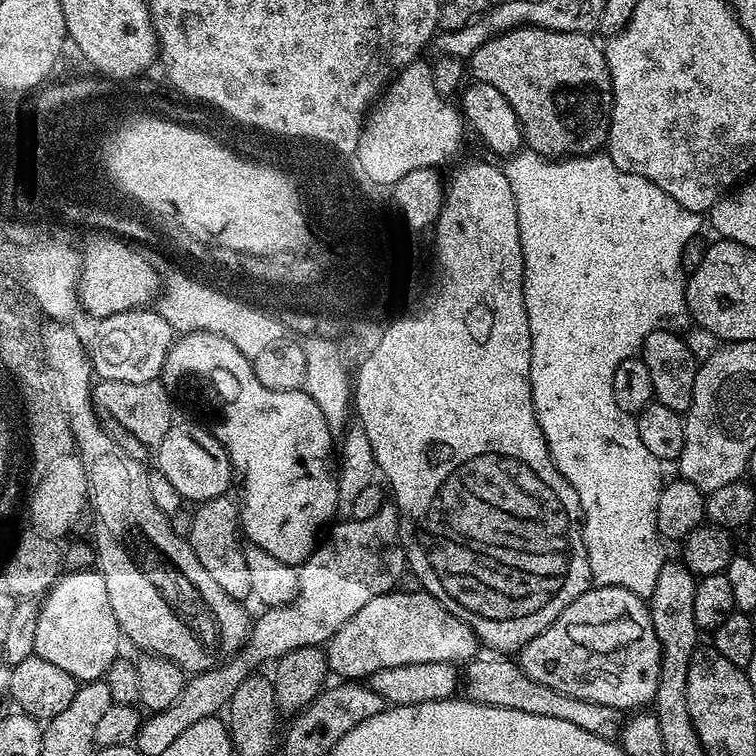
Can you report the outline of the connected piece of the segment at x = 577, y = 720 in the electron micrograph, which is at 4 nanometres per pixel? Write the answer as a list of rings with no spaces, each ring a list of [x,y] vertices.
[[[484,654],[479,658],[467,661],[462,672],[462,692],[465,697],[486,706],[498,706],[506,710],[522,710],[522,714],[538,714],[538,718],[562,718],[562,722],[570,722],[578,726],[578,730],[586,730],[586,734],[594,734],[603,740],[615,741],[622,731],[622,712],[614,706],[602,706],[602,702],[590,702],[586,698],[570,698],[558,690],[550,690],[550,686],[542,686],[542,682],[534,682],[521,669],[515,659],[504,654]]]

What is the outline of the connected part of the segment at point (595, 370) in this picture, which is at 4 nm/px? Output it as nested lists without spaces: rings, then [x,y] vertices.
[[[526,148],[510,156],[503,163],[504,173],[510,188],[514,190],[515,206],[518,210],[519,240],[524,254],[524,305],[530,322],[532,357],[530,358],[530,386],[532,405],[542,434],[548,443],[550,458],[554,466],[576,488],[582,523],[584,526],[584,545],[590,562],[592,584],[596,586],[618,586],[625,588],[641,598],[651,598],[658,582],[658,570],[666,563],[665,545],[656,532],[656,512],[658,498],[664,485],[662,462],[655,458],[642,443],[638,435],[636,419],[631,413],[622,410],[614,399],[612,368],[612,308],[624,308],[624,290],[670,290],[670,266],[668,266],[668,194],[641,175],[630,174],[614,166],[607,153],[592,153],[588,156],[549,158],[538,155]]]

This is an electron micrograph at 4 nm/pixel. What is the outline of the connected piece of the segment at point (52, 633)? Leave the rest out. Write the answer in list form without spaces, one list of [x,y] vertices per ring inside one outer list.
[[[72,570],[61,575],[39,605],[38,626],[34,629],[34,653],[53,666],[66,670],[77,682],[107,677],[108,668],[121,655],[122,633],[110,610],[110,594],[106,594],[106,578],[99,570]]]

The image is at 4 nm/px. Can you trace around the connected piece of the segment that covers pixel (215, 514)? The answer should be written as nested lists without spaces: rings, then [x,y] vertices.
[[[225,494],[195,505],[187,542],[194,550],[198,562],[202,562],[202,566],[206,566],[206,571],[214,577],[214,582],[218,582],[218,586],[222,586],[230,598],[244,602],[252,596],[250,570],[246,566],[244,548],[240,544],[242,532],[238,527],[238,504],[230,497]]]

